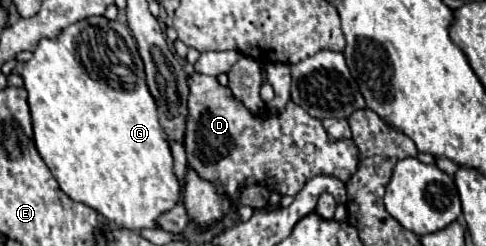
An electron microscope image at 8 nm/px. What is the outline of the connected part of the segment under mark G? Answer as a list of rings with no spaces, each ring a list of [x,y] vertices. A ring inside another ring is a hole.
[[[104,16],[74,22],[54,40],[44,38],[38,42],[32,58],[24,64],[22,78],[32,112],[36,150],[58,180],[62,192],[72,200],[94,208],[110,222],[116,222],[116,226],[128,230],[156,228],[158,216],[172,210],[180,200],[180,184],[172,172],[170,146],[160,128],[156,102],[148,92],[144,66],[130,28]],[[112,42],[118,42],[122,60],[116,58],[118,52],[110,48]]]

